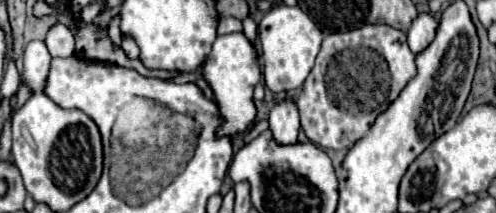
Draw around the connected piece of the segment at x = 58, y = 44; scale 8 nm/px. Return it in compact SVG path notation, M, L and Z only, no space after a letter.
M55 23L48 31L45 44L52 57L71 57L75 53L73 33L61 23Z

